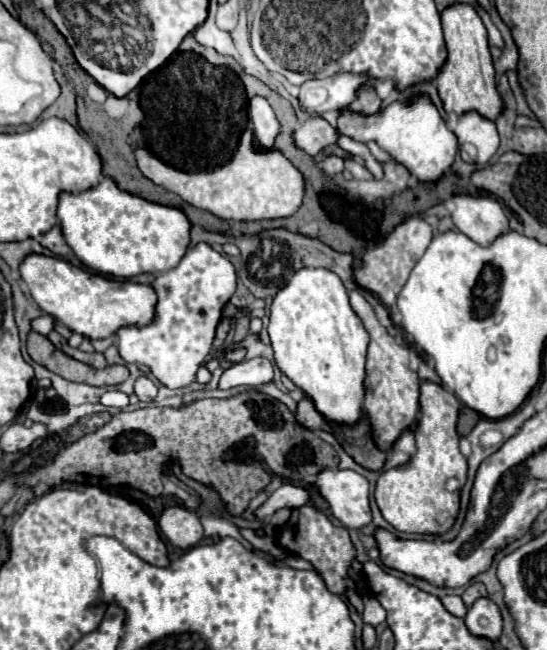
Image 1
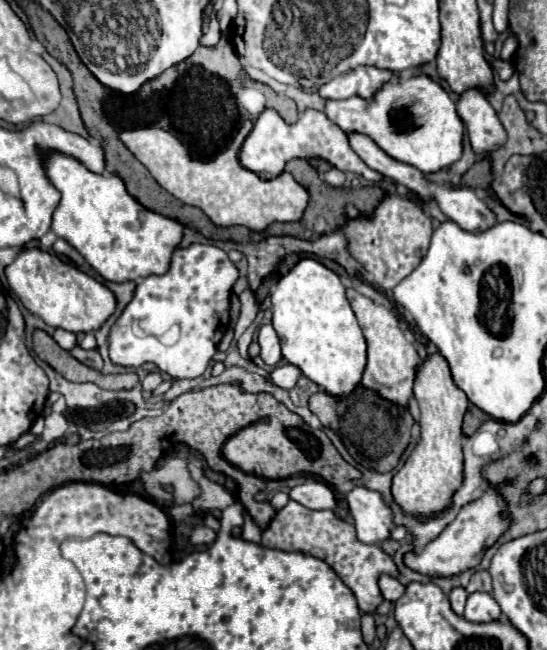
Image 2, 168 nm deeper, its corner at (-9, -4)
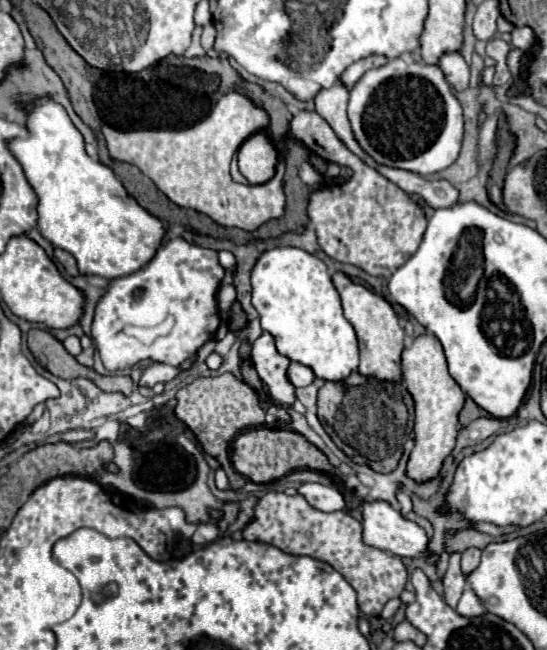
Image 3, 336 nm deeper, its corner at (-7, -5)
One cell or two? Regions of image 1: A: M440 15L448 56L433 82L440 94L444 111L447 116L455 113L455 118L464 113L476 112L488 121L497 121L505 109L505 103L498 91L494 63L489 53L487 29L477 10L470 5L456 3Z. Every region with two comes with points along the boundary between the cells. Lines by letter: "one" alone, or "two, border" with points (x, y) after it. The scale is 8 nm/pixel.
A: one

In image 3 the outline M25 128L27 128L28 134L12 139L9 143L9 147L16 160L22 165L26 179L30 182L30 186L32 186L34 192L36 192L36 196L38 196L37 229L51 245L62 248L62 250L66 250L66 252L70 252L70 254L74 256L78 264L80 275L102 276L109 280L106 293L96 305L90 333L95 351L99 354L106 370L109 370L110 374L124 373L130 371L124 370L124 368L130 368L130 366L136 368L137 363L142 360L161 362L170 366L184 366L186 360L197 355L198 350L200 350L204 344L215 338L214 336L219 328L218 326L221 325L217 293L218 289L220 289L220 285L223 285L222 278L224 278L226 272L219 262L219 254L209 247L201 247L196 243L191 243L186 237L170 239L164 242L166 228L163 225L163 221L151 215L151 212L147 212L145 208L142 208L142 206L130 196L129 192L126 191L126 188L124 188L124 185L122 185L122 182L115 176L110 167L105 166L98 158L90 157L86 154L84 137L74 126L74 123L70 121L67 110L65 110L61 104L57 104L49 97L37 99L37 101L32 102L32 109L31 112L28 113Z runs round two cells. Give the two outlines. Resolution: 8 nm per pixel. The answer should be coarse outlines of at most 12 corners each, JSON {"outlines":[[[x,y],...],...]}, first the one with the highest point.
{"outlines":[[[61,104],[9,147],[37,229],[80,275],[142,268],[163,221],[86,154]],[[186,237],[108,282],[110,374],[183,365],[221,324],[219,254]]]}

